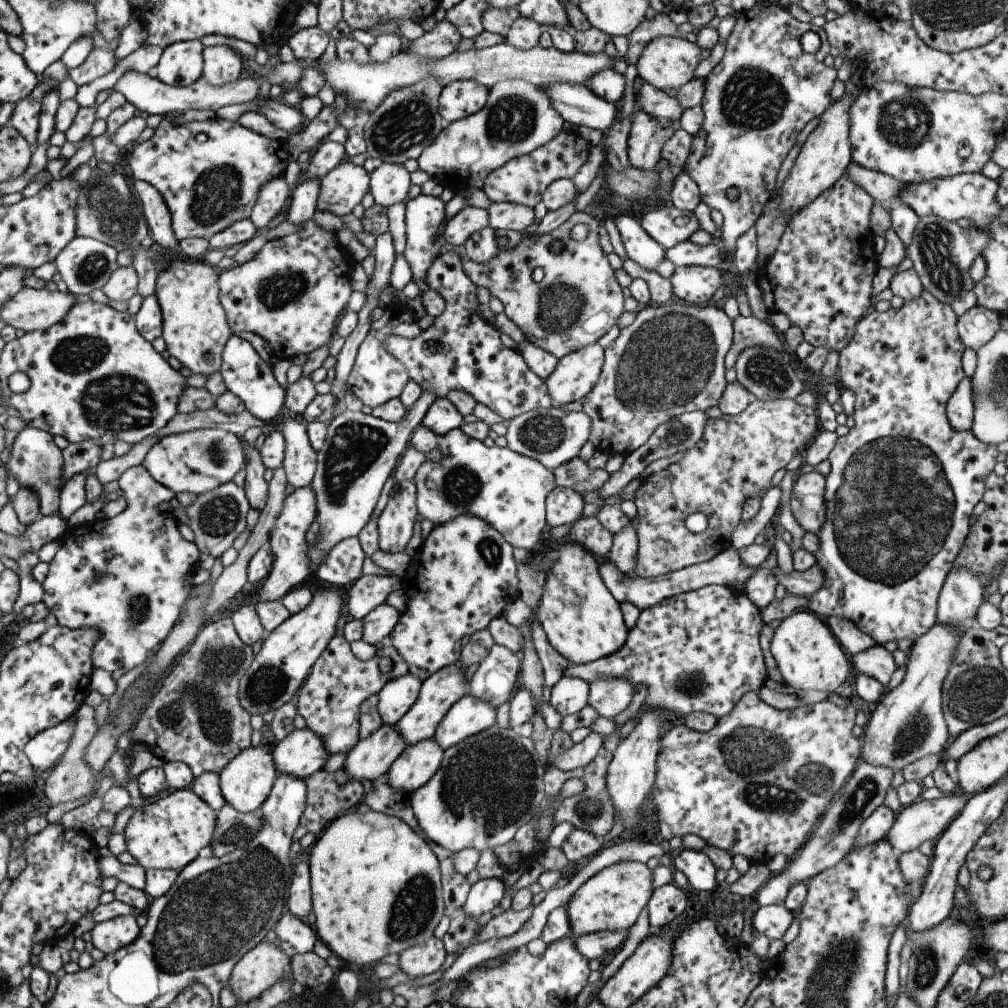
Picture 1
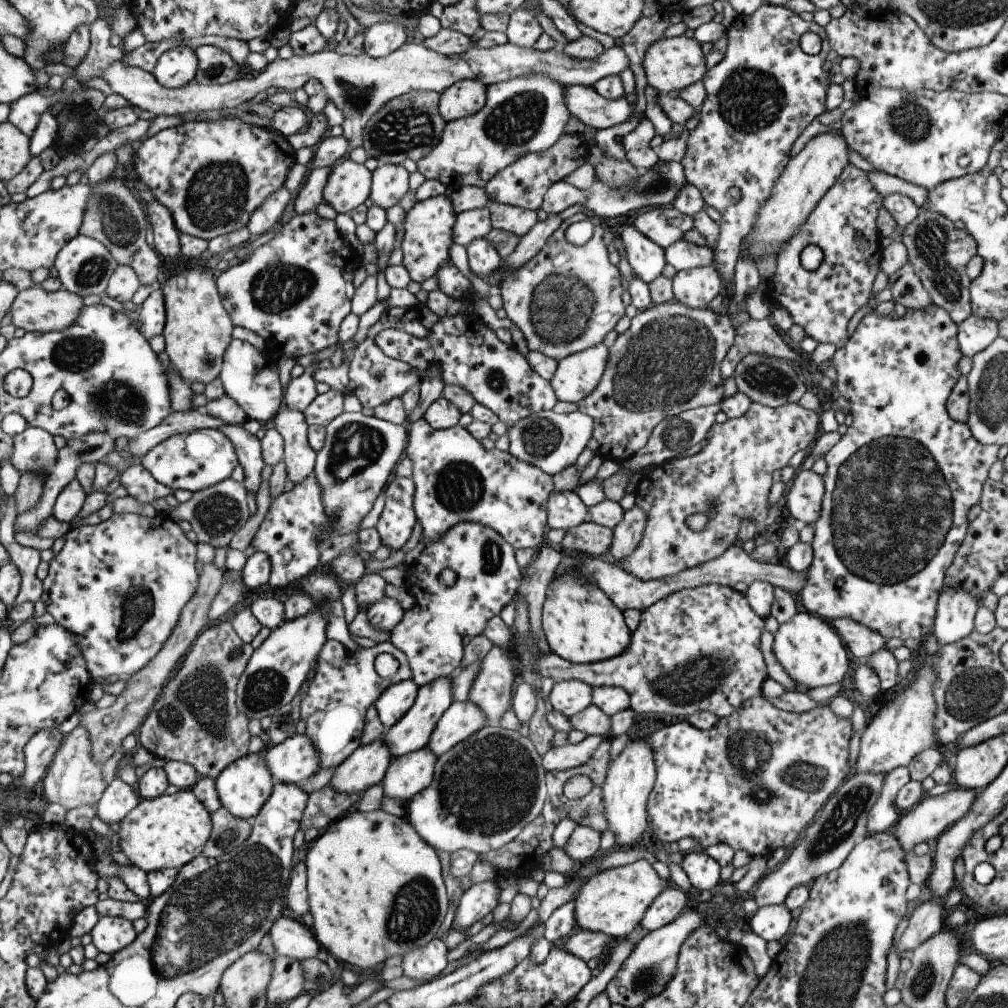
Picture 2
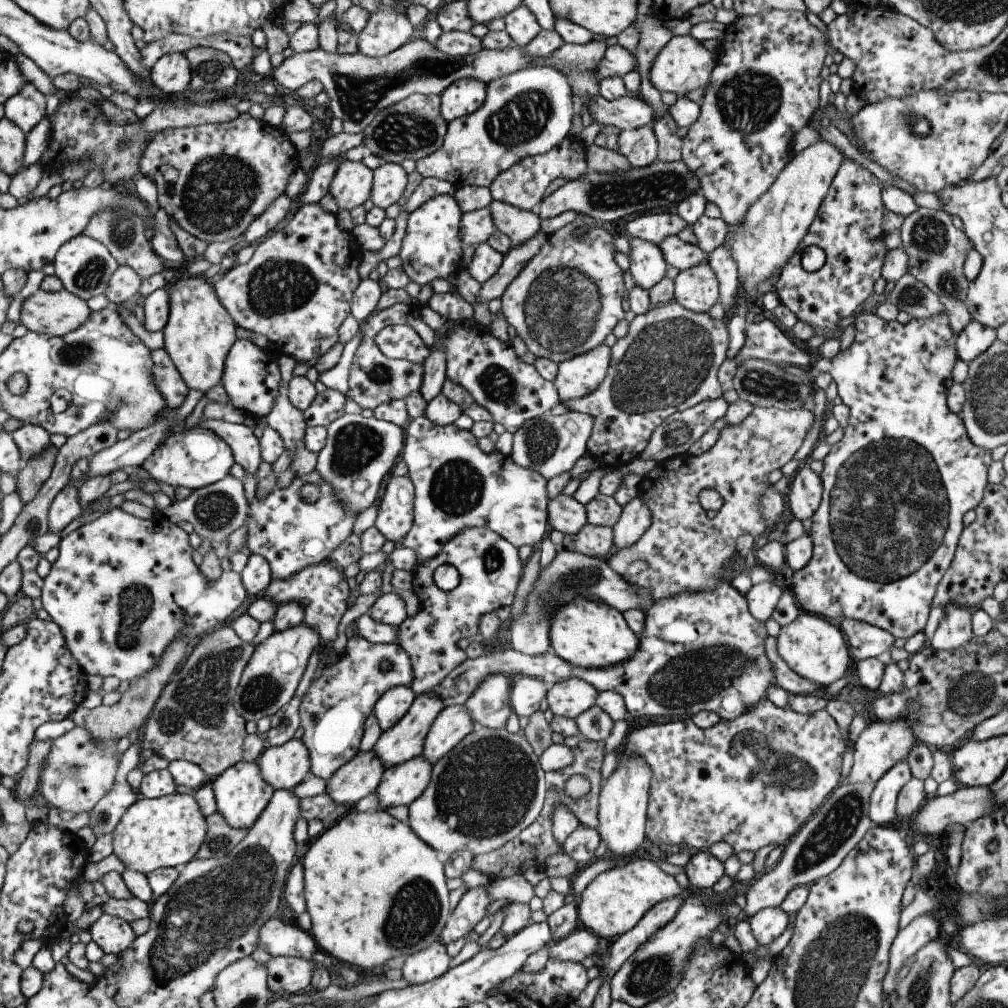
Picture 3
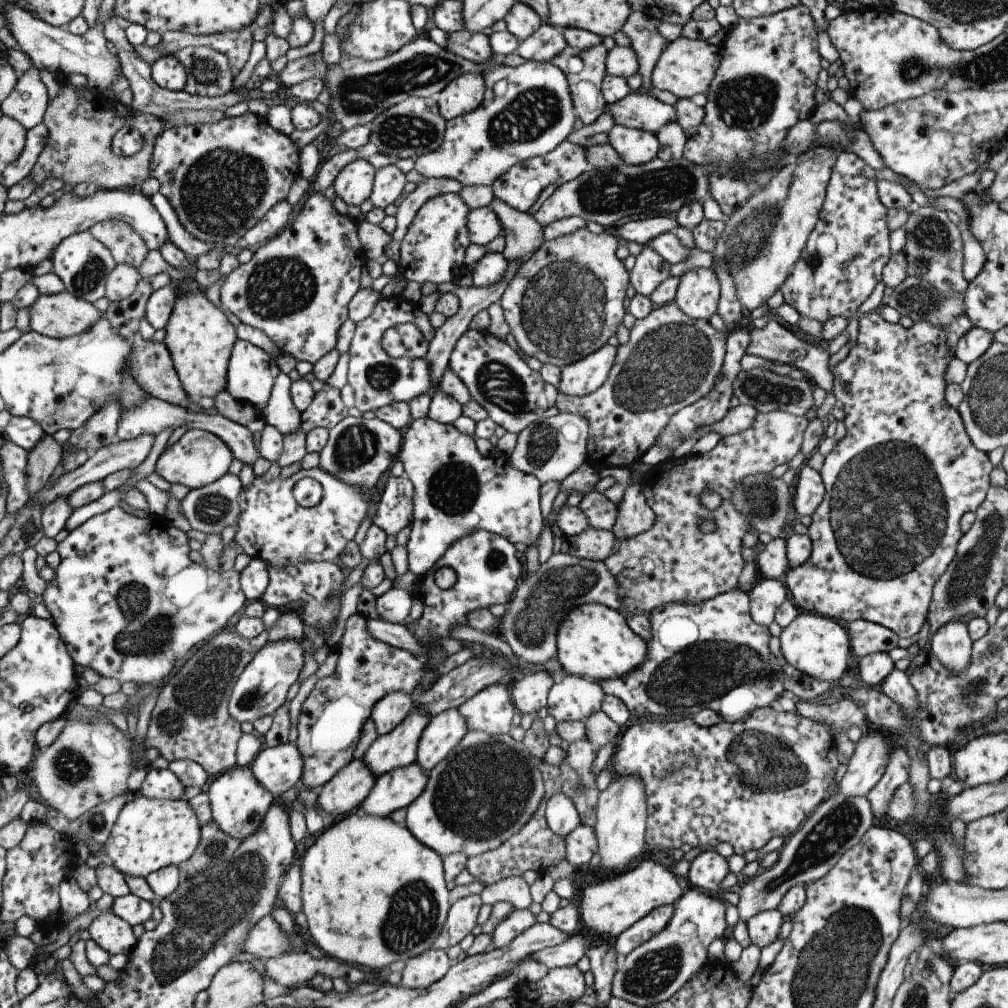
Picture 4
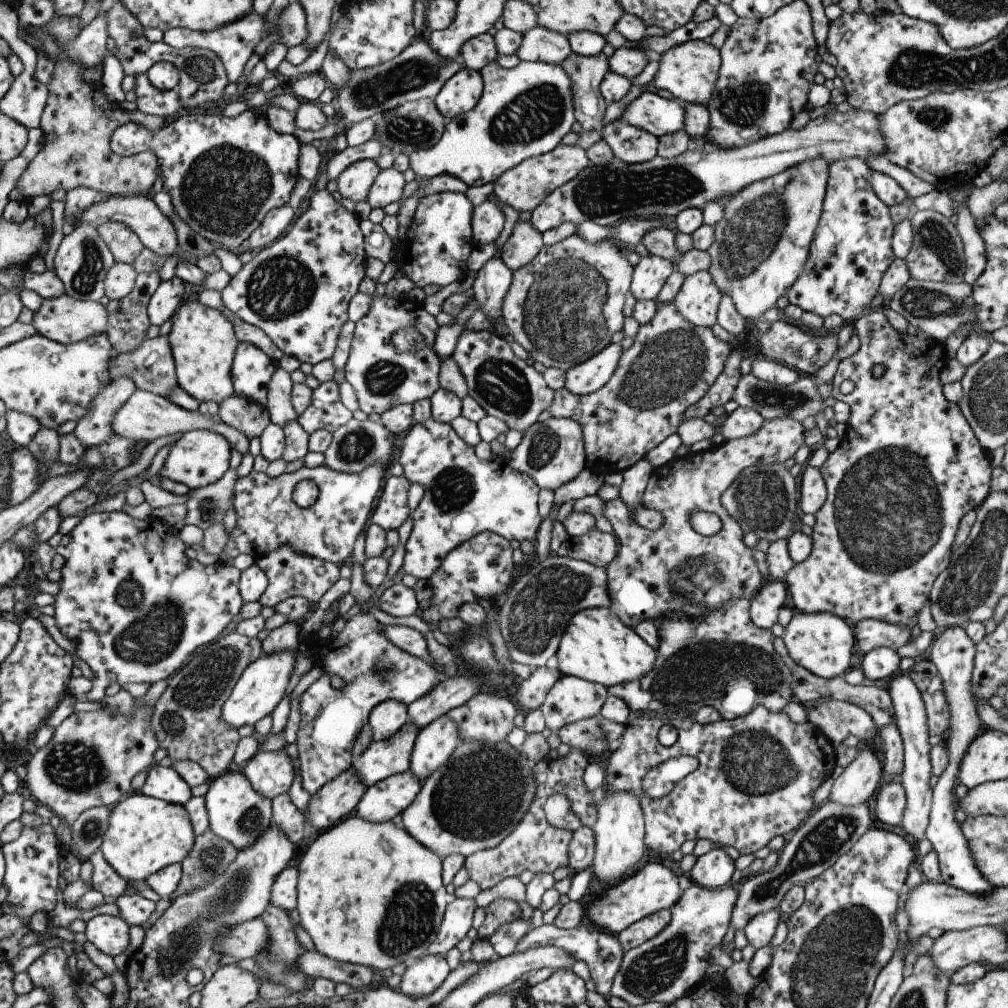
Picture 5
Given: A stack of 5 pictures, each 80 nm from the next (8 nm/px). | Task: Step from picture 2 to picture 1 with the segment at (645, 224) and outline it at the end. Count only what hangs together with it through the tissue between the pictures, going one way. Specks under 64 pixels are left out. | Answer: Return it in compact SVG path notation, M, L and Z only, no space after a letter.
M669 203L651 208L639 222L641 228L665 251L687 241L692 232L699 230L698 220L691 211L680 211Z

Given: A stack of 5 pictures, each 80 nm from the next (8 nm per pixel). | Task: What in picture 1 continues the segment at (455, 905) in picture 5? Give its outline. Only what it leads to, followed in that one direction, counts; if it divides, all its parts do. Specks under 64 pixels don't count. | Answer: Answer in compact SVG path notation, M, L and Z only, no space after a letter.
M479 878L470 886L462 909L469 915L478 918L484 912L500 904L504 895L504 884L498 878Z

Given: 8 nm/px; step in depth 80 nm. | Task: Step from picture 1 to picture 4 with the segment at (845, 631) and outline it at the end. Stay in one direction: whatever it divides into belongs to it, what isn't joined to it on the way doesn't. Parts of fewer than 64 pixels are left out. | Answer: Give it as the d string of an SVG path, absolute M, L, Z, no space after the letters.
M857 619L842 623L849 637L850 650L855 656L887 653L897 646L897 636L884 626Z

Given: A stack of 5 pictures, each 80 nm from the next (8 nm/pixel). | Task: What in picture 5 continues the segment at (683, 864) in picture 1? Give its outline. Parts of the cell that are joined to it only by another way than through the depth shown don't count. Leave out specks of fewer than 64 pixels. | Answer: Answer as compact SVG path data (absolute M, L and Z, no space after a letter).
M713 846L707 853L695 859L686 875L700 887L720 889L729 885L733 871L735 871L733 860L723 851L722 847Z

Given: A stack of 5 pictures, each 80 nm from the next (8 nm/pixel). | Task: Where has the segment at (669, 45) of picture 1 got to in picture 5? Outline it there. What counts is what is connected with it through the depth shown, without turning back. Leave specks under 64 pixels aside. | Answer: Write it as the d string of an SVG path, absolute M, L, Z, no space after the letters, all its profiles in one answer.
M693 39L674 47L669 47L656 59L658 68L651 84L657 90L659 88L668 90L675 100L682 103L701 105L701 102L709 100L718 77L720 65L720 52L716 48L704 42L704 40Z

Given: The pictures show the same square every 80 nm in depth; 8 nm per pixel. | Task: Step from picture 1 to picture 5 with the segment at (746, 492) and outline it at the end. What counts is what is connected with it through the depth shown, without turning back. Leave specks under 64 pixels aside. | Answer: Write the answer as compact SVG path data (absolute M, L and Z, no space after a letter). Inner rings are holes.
M779 416L778 419L771 420L762 420L762 426L759 430L751 433L749 436L739 437L738 439L726 438L722 443L710 447L708 450L705 450L701 453L689 453L687 452L683 456L675 457L671 460L668 460L663 466L653 467L653 473L648 478L645 490L642 494L642 505L645 508L653 509L659 511L659 514L662 514L663 524L658 526L655 530L648 531L647 529L641 528L638 524L635 524L630 516L632 513L630 510L619 500L617 497L615 500L604 502L604 507L602 508L602 515L609 521L609 524L612 526L611 532L617 535L617 542L619 542L619 548L617 548L616 556L613 560L610 560L606 566L606 584L608 588L608 594L610 596L611 604L609 605L609 610L612 612L612 615L619 617L619 620L626 624L628 627L633 628L637 623L640 623L642 620L653 619L657 622L658 618L667 611L682 611L689 618L700 618L706 613L707 609L712 611L717 607L720 607L723 603L727 602L727 599L732 599L735 597L739 598L751 598L757 589L761 586L761 577L762 574L757 569L757 564L753 561L751 557L751 550L745 547L743 544L742 536L744 532L741 530L741 527L738 525L738 522L735 519L732 519L732 516L729 516L726 511L724 504L720 502L720 496L723 492L726 491L726 488L738 478L739 473L746 468L765 468L770 467L772 464L781 464L787 458L793 457L795 451L801 443L803 442L803 432L804 428L801 426L800 422L789 418L788 416ZM694 512L704 512L711 513L717 516L720 520L720 529L719 532L712 534L711 536L703 536L697 534L689 524L689 517Z

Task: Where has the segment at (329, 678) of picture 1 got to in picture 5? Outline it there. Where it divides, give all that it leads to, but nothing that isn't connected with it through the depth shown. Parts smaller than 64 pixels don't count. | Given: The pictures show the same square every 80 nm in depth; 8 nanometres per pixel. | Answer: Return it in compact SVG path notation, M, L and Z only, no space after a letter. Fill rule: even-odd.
M365 609L350 616L336 638L327 637L325 630L308 637L313 656L317 658L314 664L323 669L323 674L300 694L300 717L294 743L301 786L310 795L351 766L350 752L355 737L376 704L395 699L408 706L441 680L429 664L393 646L380 633L380 626ZM375 664L384 665L382 675L372 669ZM332 674L344 681L344 687L335 689L328 685Z

